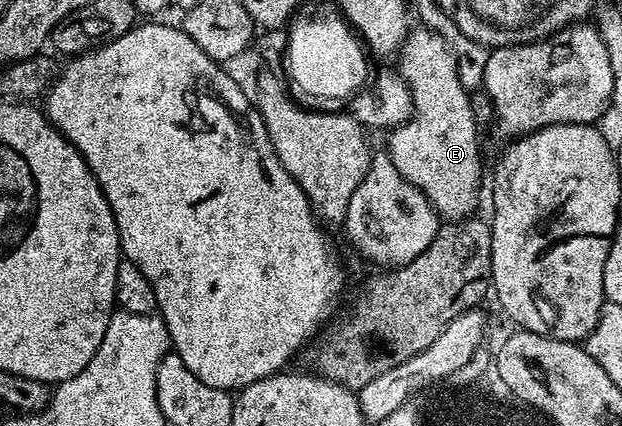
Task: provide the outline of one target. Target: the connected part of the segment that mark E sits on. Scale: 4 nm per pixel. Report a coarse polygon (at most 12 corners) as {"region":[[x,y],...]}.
{"region":[[409,29],[394,168],[444,220],[480,194],[480,138],[448,45]]}

